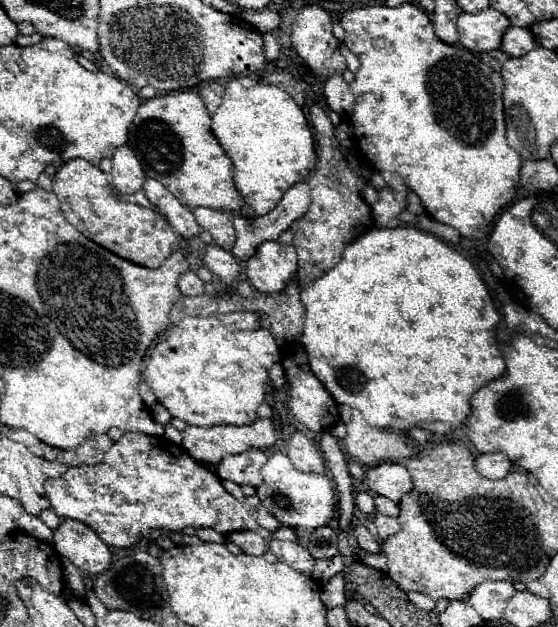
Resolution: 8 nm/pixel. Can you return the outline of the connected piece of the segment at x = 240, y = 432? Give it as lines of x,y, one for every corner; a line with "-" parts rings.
258,418
248,426
212,426
212,428
186,426
186,430
182,432
182,444
188,450
188,454
198,462
218,464
228,454
246,452
250,448
262,448
262,450
272,448
276,444
276,430
274,430
274,422
266,418

